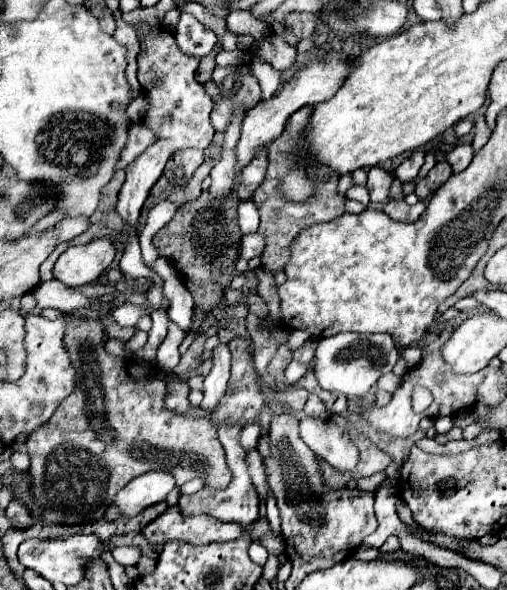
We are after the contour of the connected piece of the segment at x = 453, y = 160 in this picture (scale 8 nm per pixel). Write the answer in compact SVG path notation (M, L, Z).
M462 144L462 146L456 146L452 152L448 152L446 160L450 162L452 172L462 172L472 162L472 156L474 156L472 154L472 146L470 144Z

